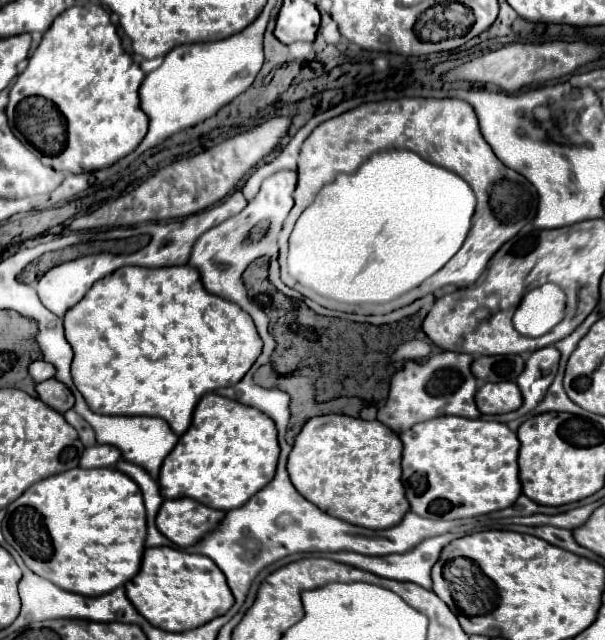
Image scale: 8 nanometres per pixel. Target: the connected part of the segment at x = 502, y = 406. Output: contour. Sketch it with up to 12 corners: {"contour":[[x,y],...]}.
{"contour":[[515,382],[485,384],[475,400],[481,414],[505,414],[523,404]]}

